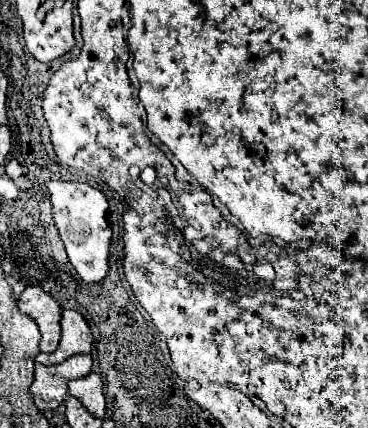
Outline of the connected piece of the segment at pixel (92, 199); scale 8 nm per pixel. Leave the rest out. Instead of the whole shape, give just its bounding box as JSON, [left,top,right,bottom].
[47,181,111,283]

